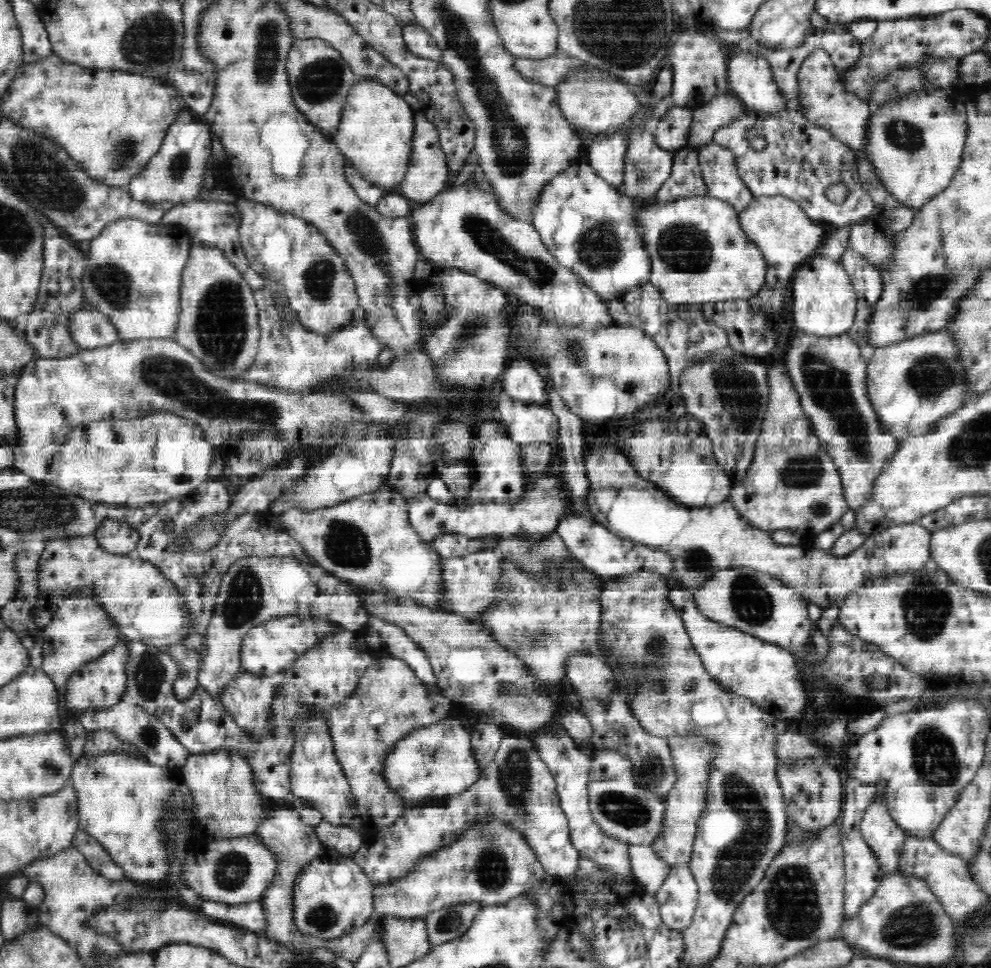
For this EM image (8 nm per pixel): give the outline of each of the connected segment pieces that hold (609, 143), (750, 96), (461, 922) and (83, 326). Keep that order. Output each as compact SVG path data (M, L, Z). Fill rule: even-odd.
M612 131L598 136L585 148L590 165L608 184L621 189L625 177L628 131Z
M739 52L731 58L727 64L727 75L729 80L729 91L738 96L745 106L748 113L758 115L774 114L782 112L786 108L786 94L780 92L776 84L771 65L764 60L762 53L758 52Z
M466 902L448 905L441 910L428 913L425 916L428 941L432 946L436 946L464 936L481 908L480 903Z
M84 303L69 318L69 335L80 351L108 347L120 340L108 316Z

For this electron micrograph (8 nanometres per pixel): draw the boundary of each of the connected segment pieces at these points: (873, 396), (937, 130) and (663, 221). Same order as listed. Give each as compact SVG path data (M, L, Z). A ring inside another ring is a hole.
M946 328L888 344L870 352L867 359L868 399L884 430L899 440L930 433L934 424L962 408L969 396L958 347Z
M928 81L927 91L916 91L873 109L865 140L868 161L900 204L919 209L952 182L965 150L968 130L965 105Z
M691 196L670 202L637 205L635 220L642 229L644 244L651 257L648 282L655 286L670 304L706 304L730 299L750 299L765 286L768 265L763 253L748 240L739 223L739 212L725 200L716 197Z

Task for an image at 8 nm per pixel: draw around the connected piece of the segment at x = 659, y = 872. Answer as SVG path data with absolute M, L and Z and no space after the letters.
M630 845L629 858L634 880L645 894L654 896L673 866L664 863L650 845Z

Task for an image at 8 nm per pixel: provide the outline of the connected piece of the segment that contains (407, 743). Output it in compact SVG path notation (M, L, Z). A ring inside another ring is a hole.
M450 713L438 723L410 732L391 750L383 776L388 776L388 784L404 796L409 809L426 805L430 798L460 794L479 779L481 770L471 743L472 725L473 721L461 722L459 714Z

